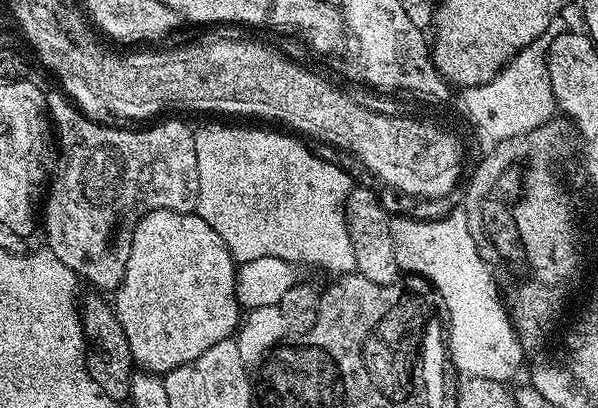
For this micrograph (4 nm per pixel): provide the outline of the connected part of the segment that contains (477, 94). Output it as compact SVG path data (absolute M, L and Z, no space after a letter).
M558 19L547 27L539 39L535 39L527 47L518 51L491 79L482 85L465 87L460 90L461 105L467 116L473 120L473 125L489 140L496 143L503 139L511 139L515 135L530 133L541 125L554 120L558 112L557 100L551 89L549 74L549 48L554 37L567 31L564 20Z

